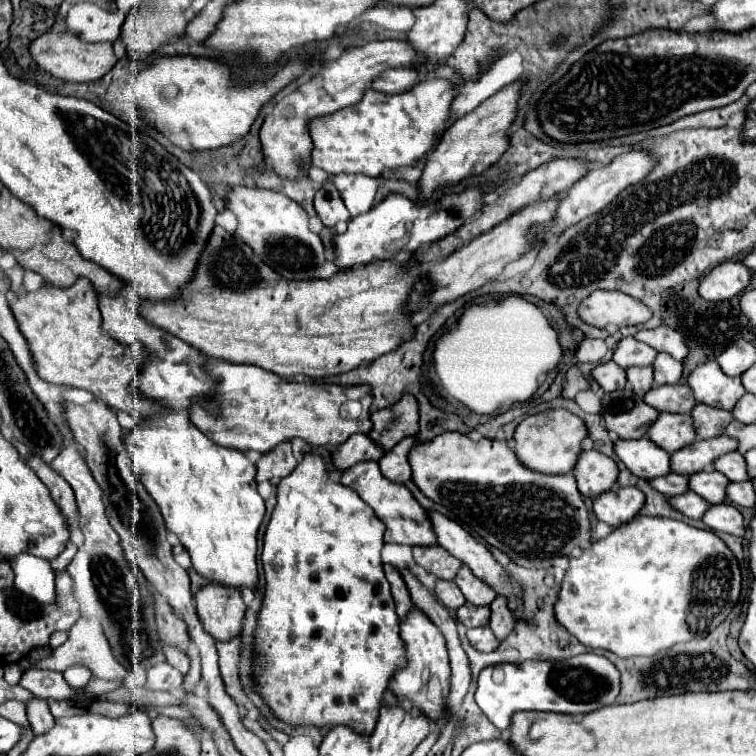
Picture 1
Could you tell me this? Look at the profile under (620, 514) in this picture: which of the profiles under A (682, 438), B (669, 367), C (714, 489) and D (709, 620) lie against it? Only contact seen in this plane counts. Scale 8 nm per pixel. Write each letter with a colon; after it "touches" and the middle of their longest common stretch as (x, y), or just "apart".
A: apart
B: apart
C: apart
D: touches (627, 521)

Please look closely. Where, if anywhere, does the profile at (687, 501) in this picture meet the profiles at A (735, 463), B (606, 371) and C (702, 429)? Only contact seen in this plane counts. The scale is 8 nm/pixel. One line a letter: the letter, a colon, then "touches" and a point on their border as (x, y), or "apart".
A: apart
B: apart
C: apart

